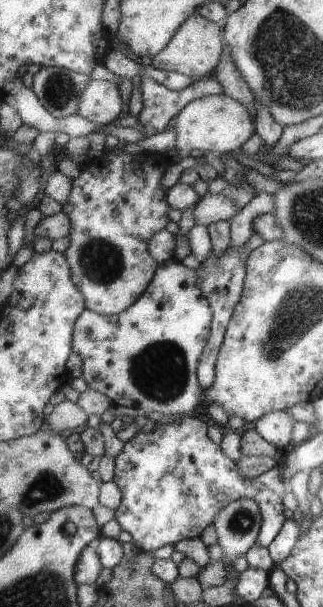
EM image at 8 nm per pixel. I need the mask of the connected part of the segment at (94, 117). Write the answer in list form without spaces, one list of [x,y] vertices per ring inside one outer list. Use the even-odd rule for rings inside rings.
[[[90,80],[79,98],[78,114],[99,126],[112,124],[126,111],[118,86],[105,80]]]

